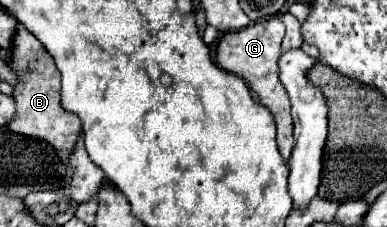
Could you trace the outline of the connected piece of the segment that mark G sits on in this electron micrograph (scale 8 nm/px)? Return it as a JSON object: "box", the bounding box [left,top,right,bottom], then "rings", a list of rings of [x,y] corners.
{"box":[217,16,293,160],"rings":[[[279,16],[253,22],[243,30],[237,32],[225,32],[223,38],[217,44],[217,64],[233,72],[235,76],[247,80],[247,86],[259,96],[259,102],[271,110],[275,122],[277,122],[277,146],[281,156],[287,160],[293,148],[293,118],[291,118],[291,106],[289,106],[289,96],[285,94],[285,88],[281,86],[279,80],[279,58],[281,58],[281,40],[285,34],[285,26]]]}

